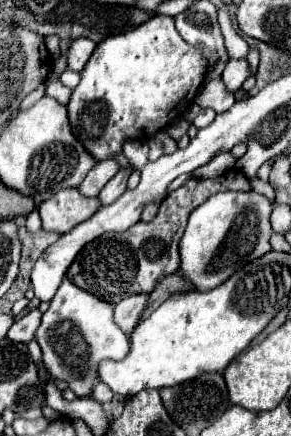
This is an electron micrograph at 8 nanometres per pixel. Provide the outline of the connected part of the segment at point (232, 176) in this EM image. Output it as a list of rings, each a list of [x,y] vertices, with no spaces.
[[[229,170],[223,176],[197,180],[189,178],[181,188],[171,192],[151,222],[137,222],[125,232],[111,232],[95,238],[77,254],[67,270],[67,278],[79,288],[99,296],[105,302],[117,304],[131,294],[149,294],[159,278],[179,270],[179,240],[185,232],[189,214],[215,192],[225,190],[251,190],[249,180],[239,170]]]

